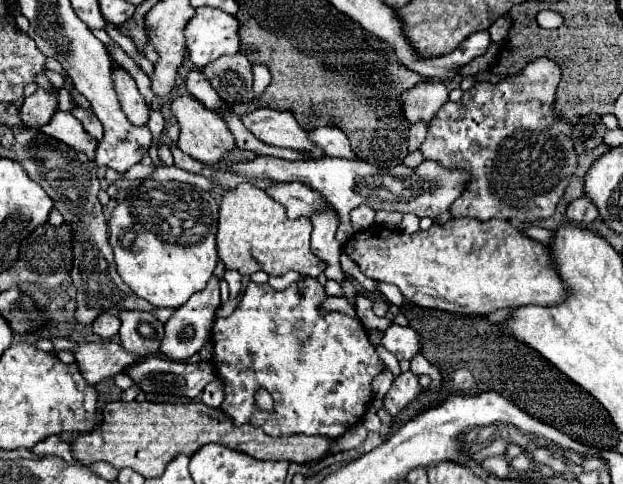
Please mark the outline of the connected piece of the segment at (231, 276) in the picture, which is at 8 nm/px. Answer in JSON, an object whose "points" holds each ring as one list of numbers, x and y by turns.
{"points":[[227,270,225,280,227,280,229,288,231,288,231,298,235,298,239,294,239,288,241,288,241,274,237,270]]}

